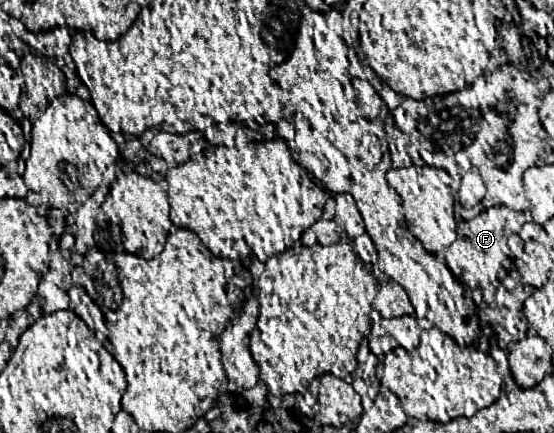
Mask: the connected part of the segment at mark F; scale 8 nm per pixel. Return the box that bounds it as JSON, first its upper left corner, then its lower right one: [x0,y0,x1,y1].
[442,207,526,289]

